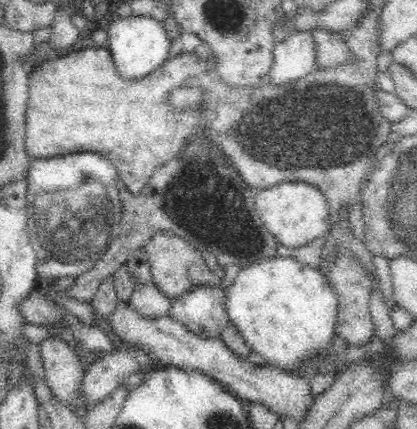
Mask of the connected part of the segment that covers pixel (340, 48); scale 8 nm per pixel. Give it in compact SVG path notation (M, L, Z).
M312 28L312 35L316 47L315 69L332 70L356 60L356 55L349 50L340 33Z

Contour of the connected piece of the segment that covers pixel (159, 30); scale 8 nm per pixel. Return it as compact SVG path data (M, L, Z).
M112 16L105 23L108 32L106 48L112 55L116 72L122 80L140 80L162 66L162 62L169 58L171 48L170 39L164 31L163 22L149 16L136 16L120 18Z

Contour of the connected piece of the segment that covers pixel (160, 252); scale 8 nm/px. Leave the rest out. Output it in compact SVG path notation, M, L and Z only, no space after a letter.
M160 230L146 242L144 247L150 265L152 281L158 290L171 301L182 298L182 295L186 294L188 290L192 290L198 285L195 275L204 266L201 262L198 263L199 251L187 240L180 238L170 230Z

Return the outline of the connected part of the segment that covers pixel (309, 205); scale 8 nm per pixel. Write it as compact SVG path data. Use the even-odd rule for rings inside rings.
M282 182L256 192L256 210L268 232L282 246L298 248L314 242L316 238L328 234L332 229L332 217L330 217L330 203L324 197L324 193L316 185L304 182Z

